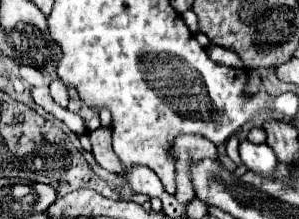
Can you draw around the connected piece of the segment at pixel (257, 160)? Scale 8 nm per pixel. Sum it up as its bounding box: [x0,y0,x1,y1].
[239,139,277,175]

